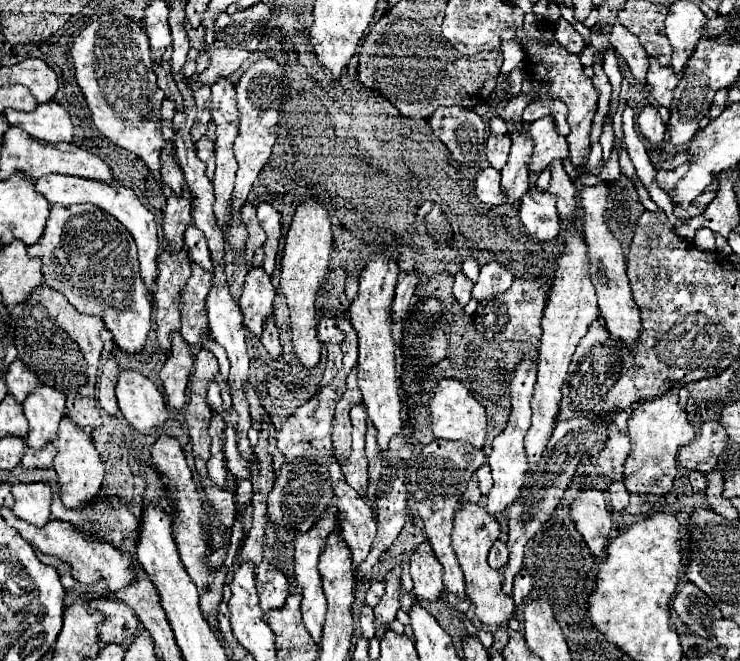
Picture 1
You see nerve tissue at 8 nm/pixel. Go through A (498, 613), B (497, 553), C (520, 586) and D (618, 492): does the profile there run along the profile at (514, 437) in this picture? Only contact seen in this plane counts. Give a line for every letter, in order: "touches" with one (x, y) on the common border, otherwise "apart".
A: touches (486, 510)
B: apart
C: apart
D: apart

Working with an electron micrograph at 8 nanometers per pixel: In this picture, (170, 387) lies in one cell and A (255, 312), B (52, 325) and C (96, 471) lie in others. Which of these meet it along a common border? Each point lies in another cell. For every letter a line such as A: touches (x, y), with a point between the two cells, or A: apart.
A: apart
B: apart
C: apart

